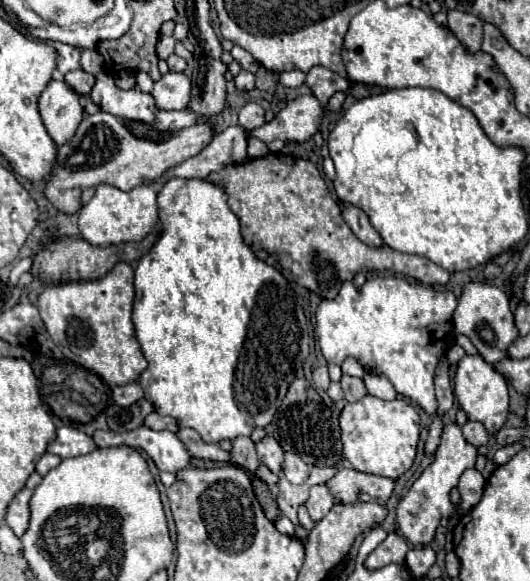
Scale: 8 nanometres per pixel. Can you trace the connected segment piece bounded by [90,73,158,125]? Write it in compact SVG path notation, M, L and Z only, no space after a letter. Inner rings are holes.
M106 73L96 75L96 85L90 91L90 97L94 103L102 107L102 111L108 111L112 115L134 119L152 125L156 121L156 101L152 93L144 93L138 87L134 89L120 89L114 85L114 79Z

